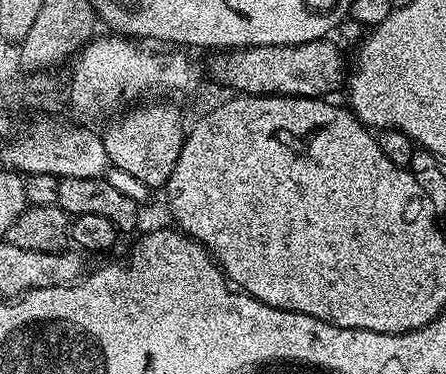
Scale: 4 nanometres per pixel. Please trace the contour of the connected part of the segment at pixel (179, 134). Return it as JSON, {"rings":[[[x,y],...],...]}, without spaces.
{"rings":[[[148,100],[133,105],[102,130],[109,163],[142,180],[142,184],[150,188],[167,187],[170,172],[174,172],[174,164],[178,164],[178,152],[182,152],[184,143],[186,130],[180,127],[180,110],[168,102],[171,101]]]}

